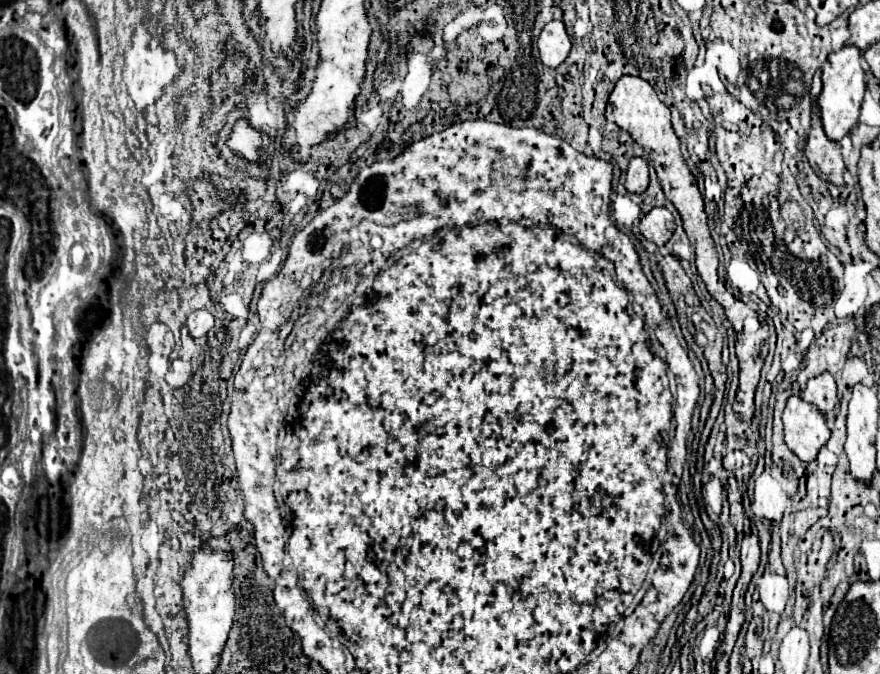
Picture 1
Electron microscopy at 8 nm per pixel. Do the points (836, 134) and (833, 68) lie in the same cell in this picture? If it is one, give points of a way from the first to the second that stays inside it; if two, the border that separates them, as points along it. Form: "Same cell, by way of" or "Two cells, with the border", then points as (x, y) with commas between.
Same cell, by way of (838, 103)

